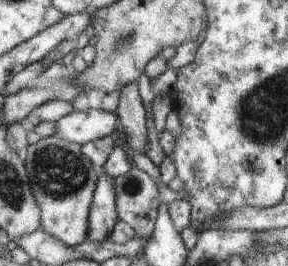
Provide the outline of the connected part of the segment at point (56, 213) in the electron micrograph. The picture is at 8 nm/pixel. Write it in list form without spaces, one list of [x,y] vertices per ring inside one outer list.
[[[59,136],[42,138],[39,142],[31,144],[27,148],[26,165],[28,172],[31,194],[37,206],[41,218],[41,230],[57,240],[61,240],[65,246],[79,246],[85,240],[89,242],[106,242],[109,239],[111,230],[118,222],[117,215],[117,194],[115,194],[115,178],[106,173],[105,168],[98,170],[82,154],[81,145],[67,142]]]

